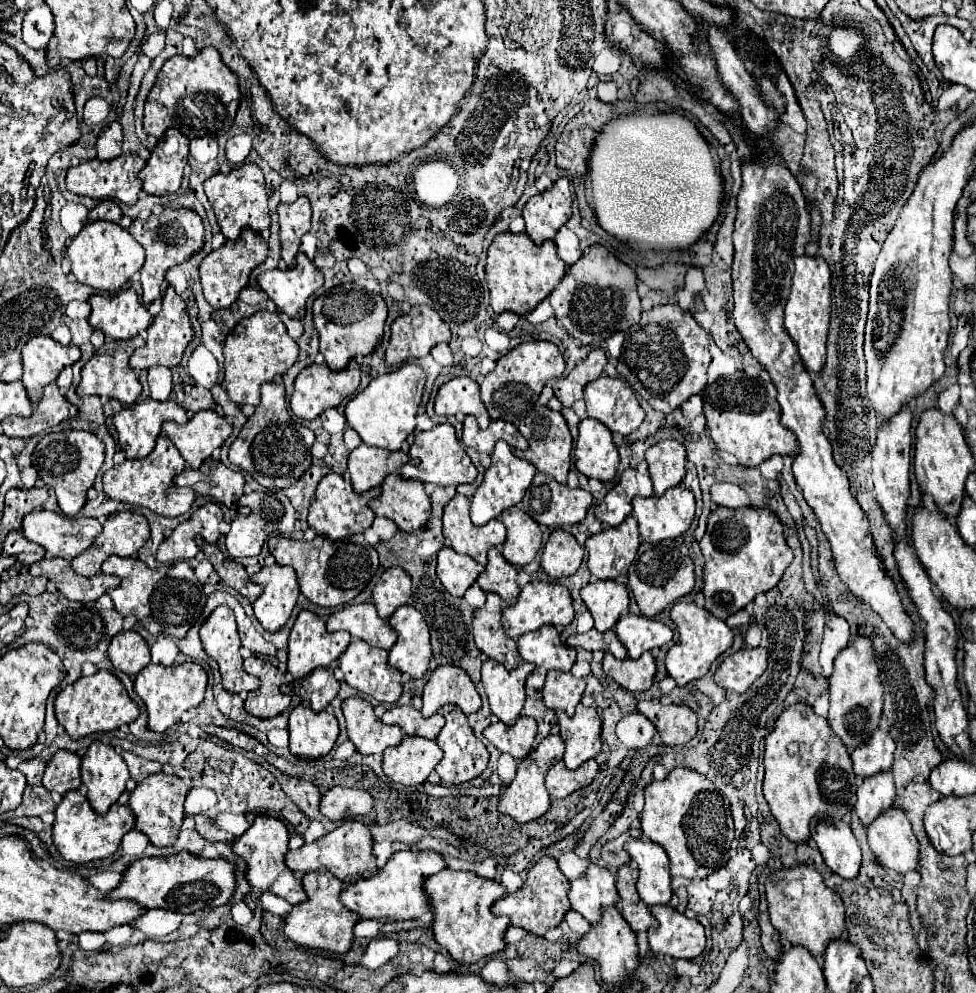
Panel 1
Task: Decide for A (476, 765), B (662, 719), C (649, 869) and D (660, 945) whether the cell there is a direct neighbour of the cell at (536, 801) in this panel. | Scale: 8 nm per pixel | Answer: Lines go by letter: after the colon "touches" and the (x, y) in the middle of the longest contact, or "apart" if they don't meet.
A: apart
B: apart
C: apart
D: apart

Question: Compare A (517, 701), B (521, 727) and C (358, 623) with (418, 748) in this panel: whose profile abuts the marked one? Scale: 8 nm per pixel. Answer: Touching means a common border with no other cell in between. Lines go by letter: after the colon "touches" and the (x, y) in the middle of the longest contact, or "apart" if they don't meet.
A: apart
B: apart
C: apart

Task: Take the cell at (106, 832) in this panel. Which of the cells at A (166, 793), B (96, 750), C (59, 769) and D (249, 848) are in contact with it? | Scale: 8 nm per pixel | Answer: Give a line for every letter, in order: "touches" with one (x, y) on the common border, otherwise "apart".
A: touches (133, 815)
B: touches (93, 807)
C: touches (72, 789)
D: apart

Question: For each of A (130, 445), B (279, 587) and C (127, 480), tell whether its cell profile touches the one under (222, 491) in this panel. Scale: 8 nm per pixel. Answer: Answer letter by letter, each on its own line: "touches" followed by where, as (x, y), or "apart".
A: apart
B: apart
C: touches (183, 486)

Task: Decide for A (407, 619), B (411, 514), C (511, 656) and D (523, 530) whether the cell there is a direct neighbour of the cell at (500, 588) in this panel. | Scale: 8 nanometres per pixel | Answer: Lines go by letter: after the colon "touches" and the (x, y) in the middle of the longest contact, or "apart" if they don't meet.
A: apart
B: apart
C: touches (499, 595)
D: touches (507, 559)

